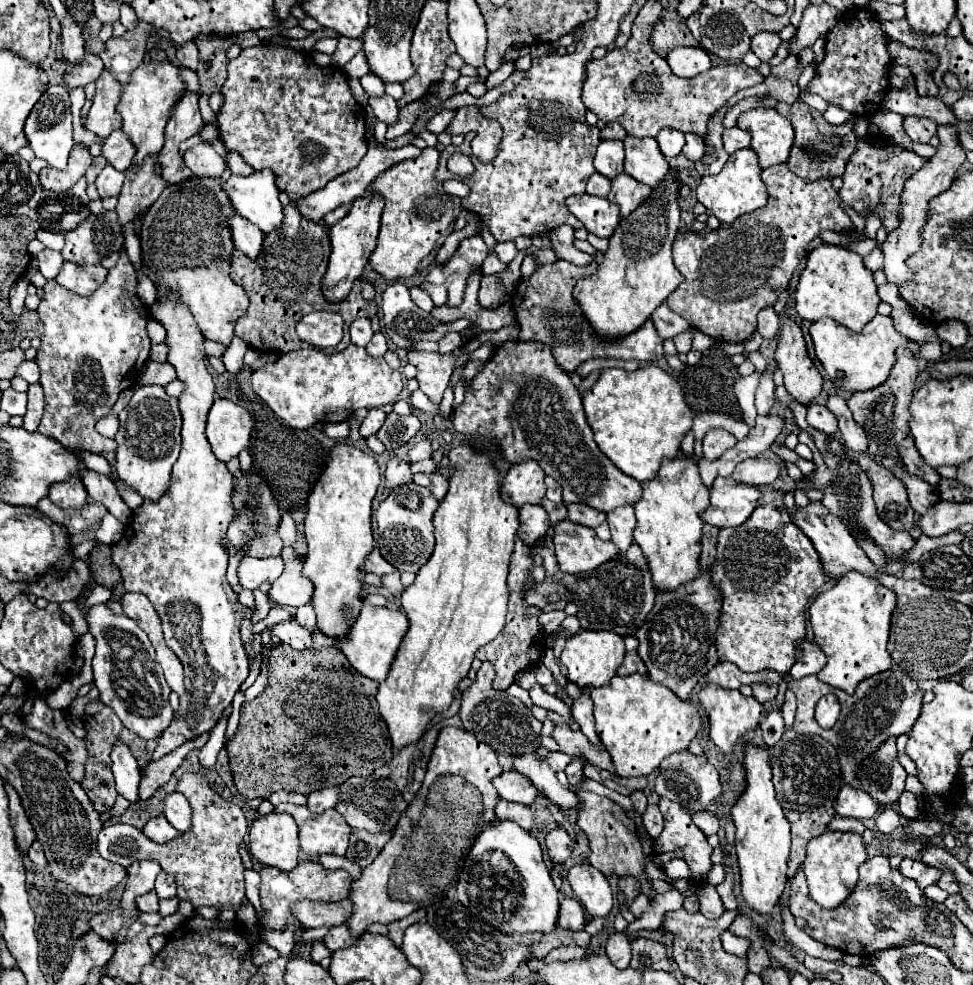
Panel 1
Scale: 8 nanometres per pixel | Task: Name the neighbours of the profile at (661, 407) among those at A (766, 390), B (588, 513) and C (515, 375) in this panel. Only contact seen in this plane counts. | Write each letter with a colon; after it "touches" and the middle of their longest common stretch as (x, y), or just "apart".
A: apart
B: apart
C: touches (600, 448)

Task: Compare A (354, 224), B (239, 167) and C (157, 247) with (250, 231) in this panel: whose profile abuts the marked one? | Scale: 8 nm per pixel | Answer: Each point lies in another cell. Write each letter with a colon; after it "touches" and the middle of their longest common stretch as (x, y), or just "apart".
A: apart
B: apart
C: touches (231, 230)

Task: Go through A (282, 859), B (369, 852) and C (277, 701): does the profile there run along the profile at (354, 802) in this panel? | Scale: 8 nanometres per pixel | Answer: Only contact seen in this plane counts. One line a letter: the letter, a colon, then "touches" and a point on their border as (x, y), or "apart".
A: apart
B: touches (372, 831)
C: touches (356, 775)

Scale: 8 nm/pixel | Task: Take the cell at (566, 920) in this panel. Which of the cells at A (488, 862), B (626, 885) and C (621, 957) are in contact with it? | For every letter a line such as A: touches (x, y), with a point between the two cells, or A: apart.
A: touches (558, 913)
B: apart
C: apart

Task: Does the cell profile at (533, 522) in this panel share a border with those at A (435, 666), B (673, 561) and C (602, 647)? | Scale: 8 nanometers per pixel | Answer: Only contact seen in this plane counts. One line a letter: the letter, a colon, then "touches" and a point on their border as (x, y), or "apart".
A: touches (519, 521)
B: apart
C: apart

